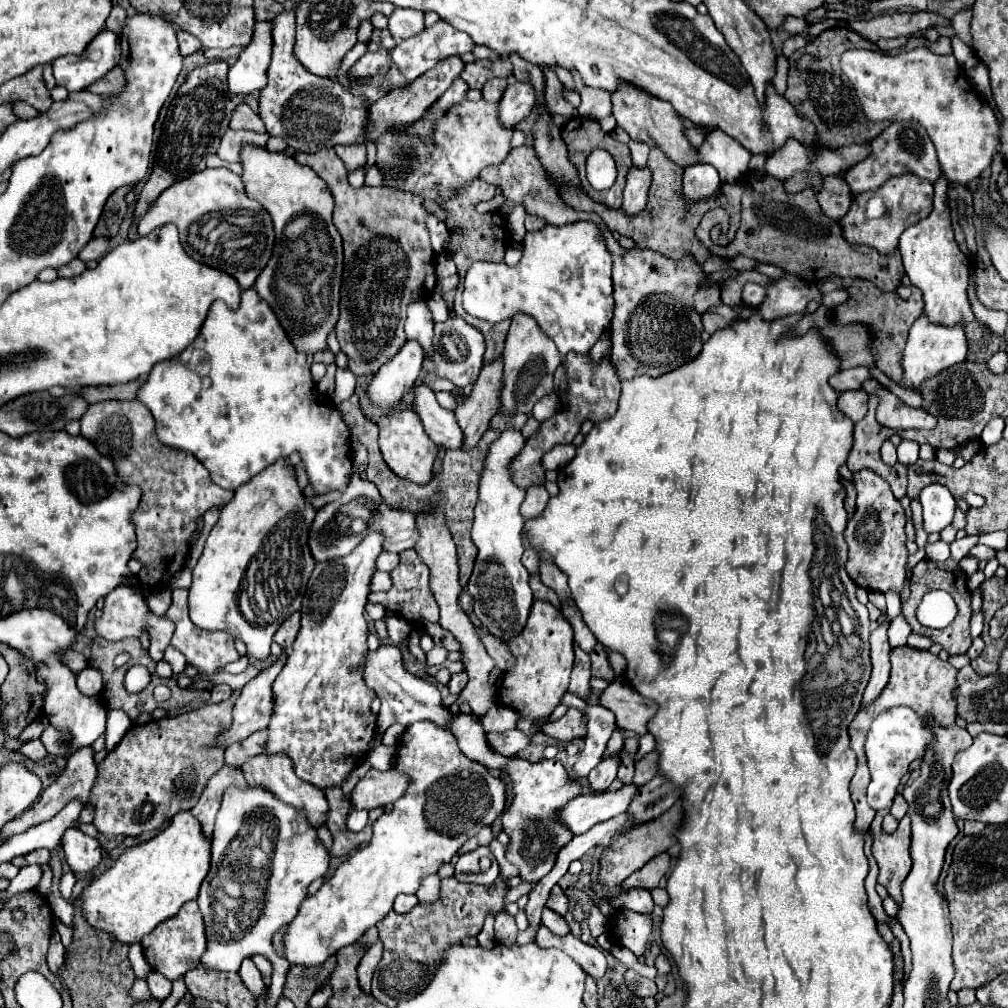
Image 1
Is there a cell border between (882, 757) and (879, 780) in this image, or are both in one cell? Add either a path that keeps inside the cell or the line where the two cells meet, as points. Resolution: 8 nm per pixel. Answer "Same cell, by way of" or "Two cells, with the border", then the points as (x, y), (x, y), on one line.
Same cell, by way of (884, 769)

